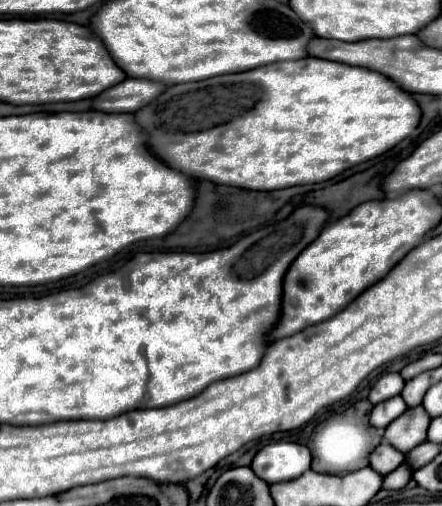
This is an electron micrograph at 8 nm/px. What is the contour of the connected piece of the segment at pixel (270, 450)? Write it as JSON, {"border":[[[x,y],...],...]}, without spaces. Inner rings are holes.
{"border":[[[271,441],[255,455],[251,469],[269,485],[291,481],[311,469],[311,453],[299,443]]]}

